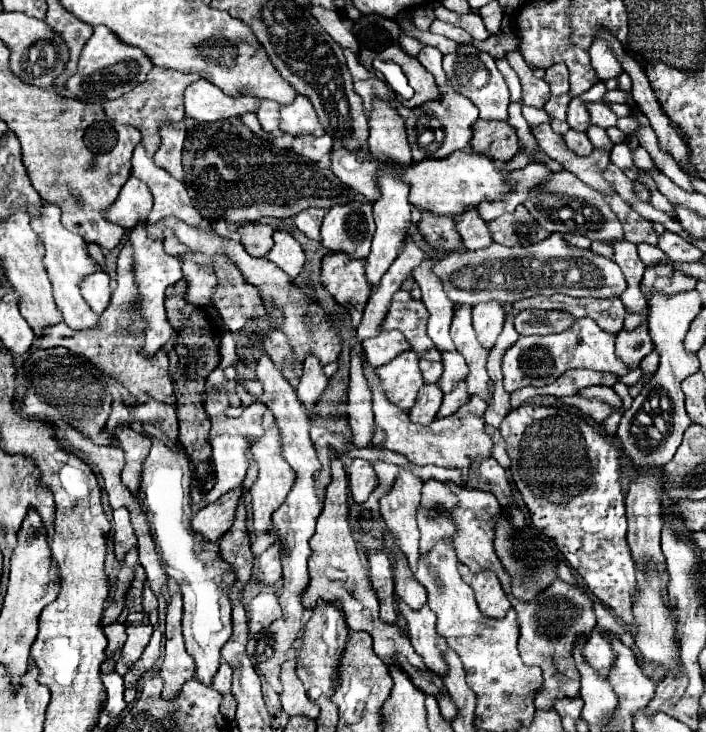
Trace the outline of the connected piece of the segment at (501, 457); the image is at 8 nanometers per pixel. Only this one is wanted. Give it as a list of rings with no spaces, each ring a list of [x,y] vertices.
[[[485,426],[485,432],[491,436],[491,440],[493,440],[493,454],[491,454],[491,458],[495,458],[505,470],[507,470],[507,474],[509,474],[509,456],[507,456],[507,452],[505,452],[505,440],[503,440],[503,436],[499,434],[499,430],[497,428],[493,428],[493,426]]]

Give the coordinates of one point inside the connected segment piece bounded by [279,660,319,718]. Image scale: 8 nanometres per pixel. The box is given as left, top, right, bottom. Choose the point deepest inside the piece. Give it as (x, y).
(294, 700)

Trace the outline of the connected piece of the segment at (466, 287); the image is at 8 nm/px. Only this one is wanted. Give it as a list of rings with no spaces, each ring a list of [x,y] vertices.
[[[553,232],[549,238],[535,246],[501,246],[491,244],[483,250],[465,250],[459,254],[445,256],[435,264],[433,272],[447,280],[447,294],[455,304],[475,306],[479,302],[501,302],[513,304],[517,300],[537,296],[537,294],[569,294],[569,296],[593,296],[593,298],[611,298],[621,296],[627,288],[621,268],[591,250],[573,248],[565,238]]]

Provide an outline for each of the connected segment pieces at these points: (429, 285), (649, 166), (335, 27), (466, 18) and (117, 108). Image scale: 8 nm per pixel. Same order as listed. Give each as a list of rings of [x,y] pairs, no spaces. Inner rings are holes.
[[[421,262],[417,270],[413,270],[413,278],[421,286],[423,302],[429,310],[429,324],[427,334],[435,342],[439,352],[455,350],[455,344],[449,336],[449,326],[453,318],[453,302],[447,298],[443,290],[443,282],[431,272],[433,262]]]
[[[637,146],[637,148],[633,150],[633,164],[635,164],[637,168],[643,168],[643,170],[655,170],[655,164],[653,164],[649,152],[647,152],[645,148],[641,148],[641,146]]]
[[[309,6],[309,12],[313,14],[313,18],[323,26],[323,30],[341,46],[341,48],[349,48],[353,50],[353,54],[359,52],[359,44],[355,40],[355,36],[351,34],[351,30],[343,24],[341,16],[337,14],[337,10],[327,10],[321,6]]]
[[[445,6],[435,8],[435,16],[447,24],[453,24],[467,30],[475,40],[485,40],[489,36],[489,32],[483,26],[483,20],[479,14],[462,14],[459,15],[451,10],[447,10]]]
[[[153,66],[153,70],[147,74],[147,80],[141,86],[135,86],[133,90],[125,92],[119,100],[105,102],[103,110],[105,110],[107,118],[137,128],[143,136],[141,144],[145,146],[147,154],[153,156],[157,152],[159,144],[161,144],[161,136],[159,136],[161,120],[179,122],[185,116],[185,108],[183,108],[185,86],[193,84],[199,78],[201,78],[199,74],[185,74],[185,72],[179,72],[179,70],[165,70],[165,68]]]

